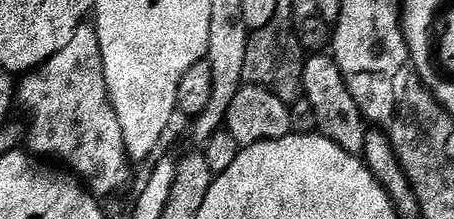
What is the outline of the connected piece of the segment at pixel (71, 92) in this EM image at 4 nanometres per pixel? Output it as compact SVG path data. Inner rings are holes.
M81 25L74 29L74 37L70 37L54 57L21 79L24 80L18 83L18 103L28 110L32 118L28 131L26 127L27 150L33 156L63 165L93 195L114 194L128 179L130 160L124 148L118 115L114 113L114 105L108 96L102 69L102 49L98 45L95 26Z

